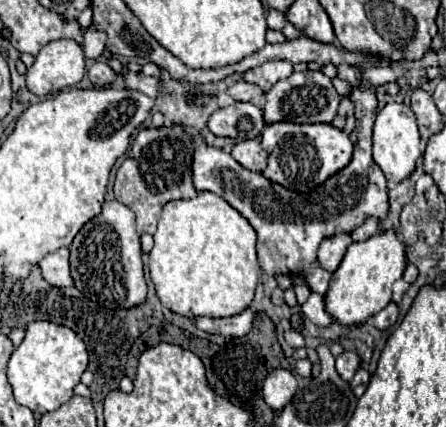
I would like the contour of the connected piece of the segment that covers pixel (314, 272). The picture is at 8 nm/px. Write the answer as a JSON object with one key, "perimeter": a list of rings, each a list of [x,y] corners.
{"perimeter":[[[336,64],[338,78],[346,80],[352,90],[348,96],[354,104],[356,128],[350,134],[354,142],[354,156],[350,164],[340,170],[336,176],[328,178],[320,188],[312,190],[304,196],[304,212],[302,212],[302,194],[286,190],[278,184],[268,182],[262,174],[244,170],[232,154],[208,144],[194,146],[192,154],[192,180],[196,190],[210,190],[222,196],[228,204],[232,204],[256,230],[258,234],[258,262],[262,270],[270,276],[276,274],[306,274],[312,292],[326,296],[330,278],[324,268],[316,264],[316,252],[324,238],[334,236],[338,232],[352,232],[358,228],[368,216],[376,216],[380,220],[388,214],[388,188],[386,178],[380,166],[372,160],[372,126],[378,112],[376,90],[362,76],[362,70],[356,66]]]}

